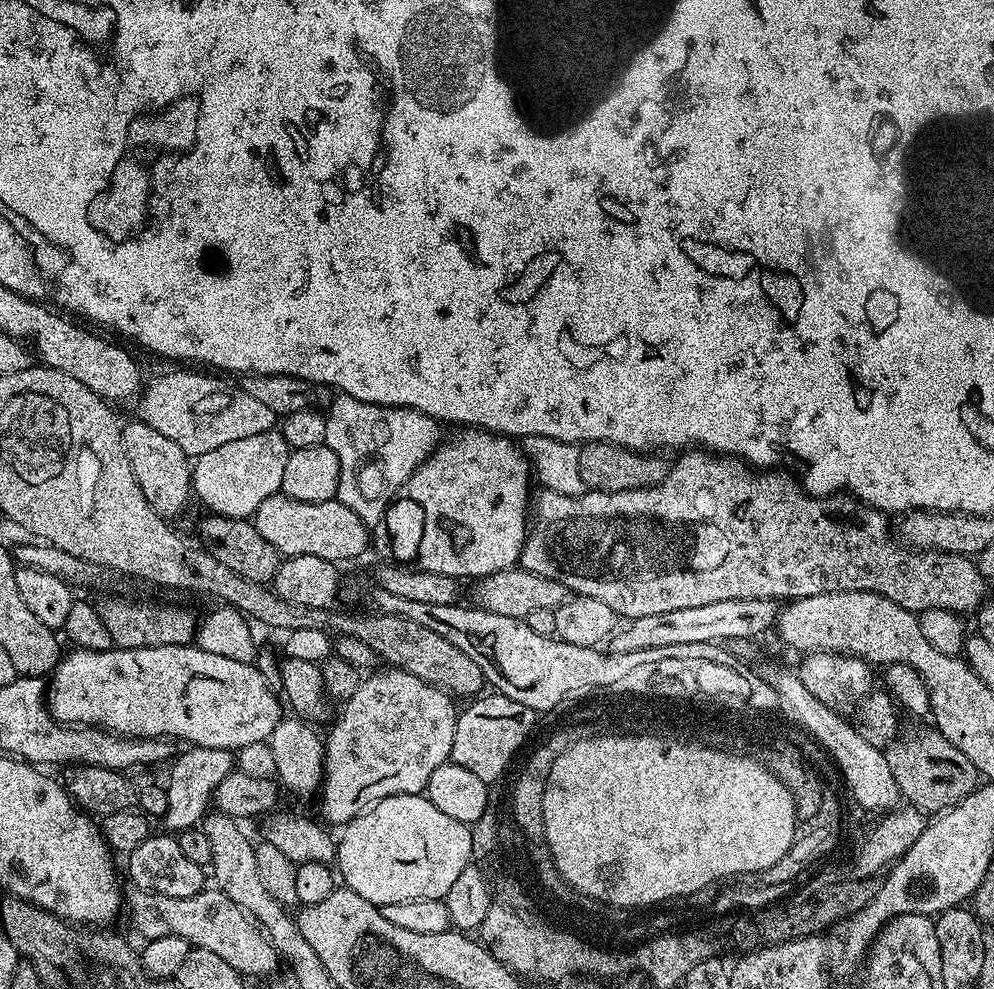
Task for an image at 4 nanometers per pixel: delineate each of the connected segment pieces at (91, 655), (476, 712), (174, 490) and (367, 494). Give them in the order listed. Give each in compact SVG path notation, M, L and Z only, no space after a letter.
M76 648L52 669L46 684L46 703L55 720L65 726L95 726L118 736L171 738L197 748L238 750L252 742L266 742L282 711L255 665L205 652L196 656L162 654L158 648L118 648L95 652Z
M499 694L492 696L481 695L473 699L468 709L461 711L456 717L456 729L454 730L454 746L452 747L451 763L458 766L466 766L466 770L478 774L489 786L495 785L495 780L508 768L512 755L524 744L524 739L532 732L538 720L537 713L530 710L530 706L522 706L522 702L514 702L514 698L506 698Z
M139 418L133 421L133 424L124 424L124 445L134 478L138 478L138 486L142 486L142 494L146 494L146 502L150 502L153 510L162 517L173 518L187 506L188 496L190 500L193 495L190 457L184 453L182 446L178 446L178 442L170 442L166 434L158 434L154 426Z
M336 394L332 404L326 409L326 438L324 443L334 454L338 454L340 477L336 499L358 514L358 518L367 526L379 525L389 504L418 470L422 461L431 454L432 449L441 443L441 425L432 416L413 408L392 408L388 404L362 402L353 396Z

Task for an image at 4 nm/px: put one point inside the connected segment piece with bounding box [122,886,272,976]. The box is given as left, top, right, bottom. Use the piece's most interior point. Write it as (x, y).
(210, 919)

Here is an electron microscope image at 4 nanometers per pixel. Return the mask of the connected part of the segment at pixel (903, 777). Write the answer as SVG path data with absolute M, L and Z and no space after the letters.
M932 726L901 731L888 745L884 757L890 762L890 774L894 774L901 797L925 814L952 808L978 786L976 767Z

